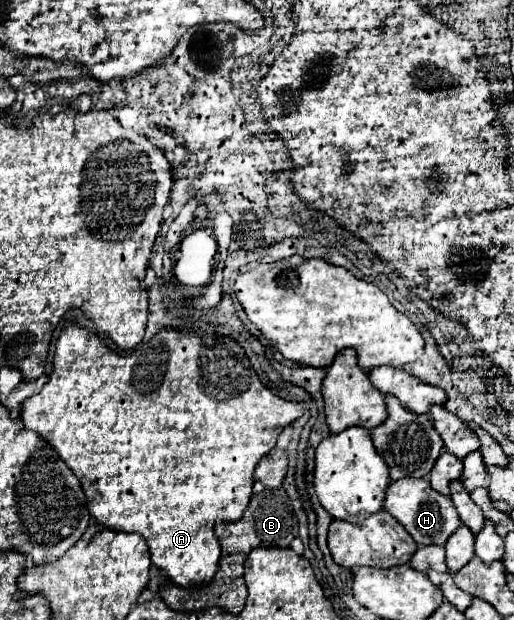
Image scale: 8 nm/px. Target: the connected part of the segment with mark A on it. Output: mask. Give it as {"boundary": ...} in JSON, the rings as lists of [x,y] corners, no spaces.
{"boundary":[[[68,324],[56,342],[52,374],[50,374],[48,382],[44,384],[44,388],[22,404],[20,420],[24,422],[26,430],[38,432],[52,446],[52,450],[56,450],[56,454],[66,462],[66,466],[76,474],[76,478],[82,482],[82,490],[86,494],[90,514],[96,518],[96,522],[110,530],[142,534],[150,548],[152,564],[156,568],[164,570],[174,584],[186,588],[192,584],[208,584],[214,578],[214,574],[218,570],[218,558],[220,558],[220,544],[218,544],[218,538],[214,536],[216,522],[222,522],[222,520],[234,522],[242,516],[242,512],[246,510],[250,496],[252,496],[254,466],[258,464],[260,458],[264,458],[270,452],[270,448],[274,448],[278,434],[286,426],[290,426],[296,418],[300,418],[302,414],[304,414],[304,410],[296,402],[288,402],[288,400],[274,396],[258,380],[256,372],[252,370],[248,358],[242,352],[242,348],[232,338],[162,330],[158,336],[136,346],[130,352],[116,352],[116,350],[104,346],[100,342],[98,334],[82,330],[76,324]]]}

